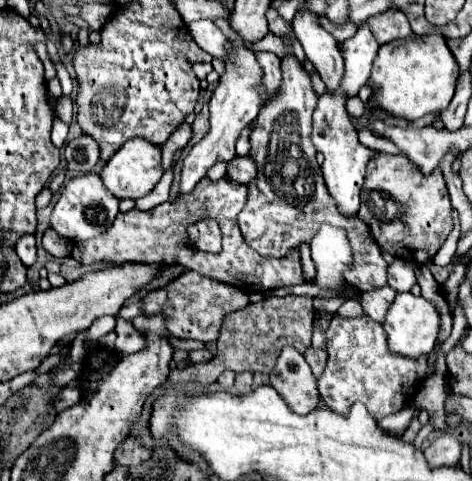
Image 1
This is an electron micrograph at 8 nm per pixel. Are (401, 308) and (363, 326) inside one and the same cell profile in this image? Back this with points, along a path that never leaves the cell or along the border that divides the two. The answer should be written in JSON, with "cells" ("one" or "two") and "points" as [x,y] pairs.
{"cells":"two","points":[[383,324],[384,331],[387,333],[388,336],[389,348],[394,353],[397,353],[398,355],[404,357],[411,358],[416,358],[428,354]]}

